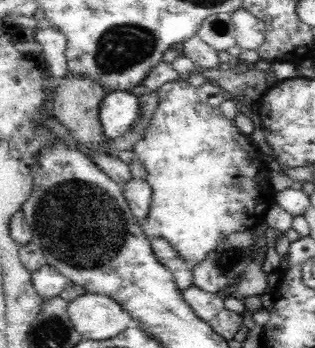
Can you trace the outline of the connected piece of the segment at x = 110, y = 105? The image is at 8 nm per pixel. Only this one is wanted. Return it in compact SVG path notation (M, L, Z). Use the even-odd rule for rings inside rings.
M112 91L99 103L100 128L109 139L123 136L138 119L138 96L128 91Z

